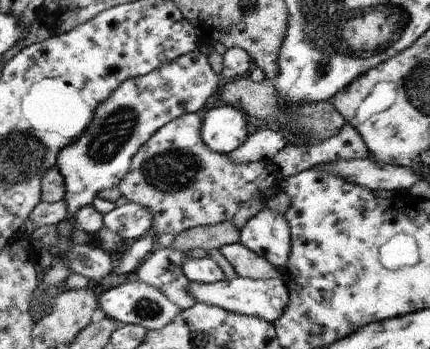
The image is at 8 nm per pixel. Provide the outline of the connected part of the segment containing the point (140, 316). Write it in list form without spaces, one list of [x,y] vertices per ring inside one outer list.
[[[138,280],[112,287],[100,293],[98,307],[104,311],[106,317],[115,319],[119,325],[137,325],[147,330],[162,329],[182,313],[180,307],[174,305],[170,299],[166,299],[166,295],[162,291]]]

